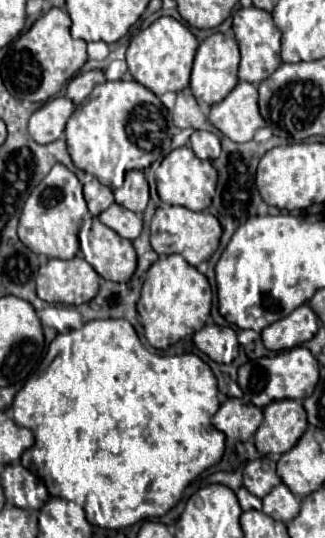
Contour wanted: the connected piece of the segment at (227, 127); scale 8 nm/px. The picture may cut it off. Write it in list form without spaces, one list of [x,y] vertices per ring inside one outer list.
[[[238,82],[236,88],[218,104],[210,106],[208,122],[232,142],[248,142],[264,124],[258,112],[258,92],[250,82]]]

